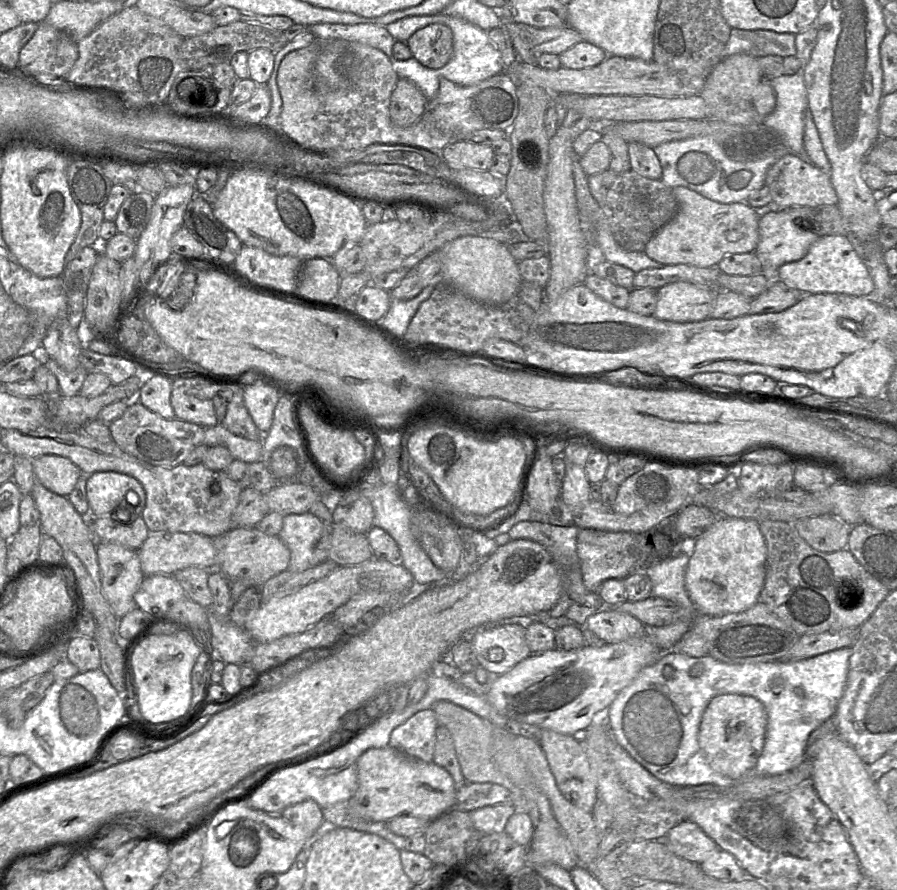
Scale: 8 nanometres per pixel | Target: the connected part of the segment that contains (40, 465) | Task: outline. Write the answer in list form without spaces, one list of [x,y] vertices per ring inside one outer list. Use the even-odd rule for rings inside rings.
[[[47,454],[32,460],[35,477],[50,491],[67,497],[83,475],[68,458]]]

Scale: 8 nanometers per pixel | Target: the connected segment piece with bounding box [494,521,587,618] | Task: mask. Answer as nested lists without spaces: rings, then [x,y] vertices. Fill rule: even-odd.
[[[521,521],[512,526],[508,533],[501,533],[494,538],[498,547],[514,539],[532,540],[541,544],[551,554],[559,568],[562,582],[560,598],[548,611],[548,616],[551,618],[565,616],[569,607],[587,593],[586,587],[583,583],[580,561],[577,554],[577,536],[579,530],[580,529],[575,526],[558,526],[538,521]]]

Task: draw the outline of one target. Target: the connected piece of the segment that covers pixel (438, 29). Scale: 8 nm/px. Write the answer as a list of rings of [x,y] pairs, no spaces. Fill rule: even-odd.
[[[430,24],[417,30],[406,42],[412,57],[430,69],[445,66],[453,55],[453,33],[444,24]]]

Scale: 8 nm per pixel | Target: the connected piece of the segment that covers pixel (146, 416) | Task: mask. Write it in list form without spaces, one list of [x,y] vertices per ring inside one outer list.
[[[131,401],[124,414],[109,424],[112,441],[124,452],[153,466],[172,468],[184,462],[193,449],[204,441],[203,427],[179,419],[166,420],[139,401]]]

